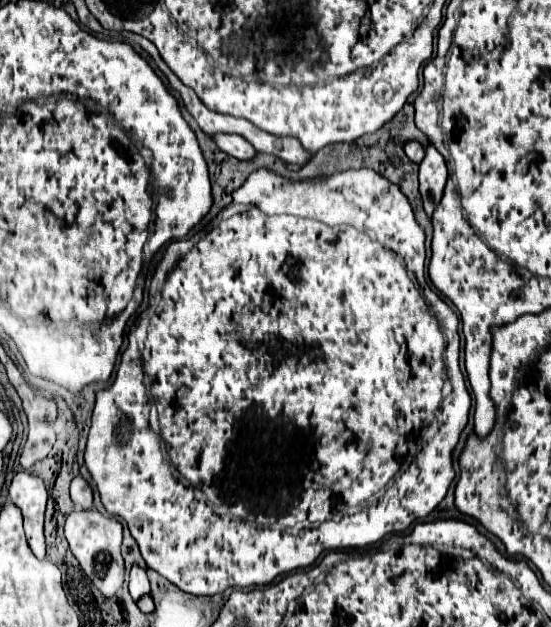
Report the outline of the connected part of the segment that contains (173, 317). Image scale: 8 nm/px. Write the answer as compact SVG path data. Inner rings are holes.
M351 168L351 170L343 170L343 172L331 174L331 176L319 176L319 178L311 178L309 180L301 181L293 181L291 178L285 178L285 176L277 176L277 174L269 172L269 170L257 170L257 172L253 172L253 174L243 182L241 188L237 188L237 190L233 192L233 202L235 202L235 204L245 204L245 206L247 206L247 212L243 212L243 214L233 214L231 218L223 218L223 220L221 220L217 226L213 226L211 232L207 232L203 238L202 234L196 234L189 239L173 240L173 243L171 243L165 250L162 260L158 263L158 266L155 269L150 285L150 296L155 294L163 285L163 288L161 288L161 300L159 300L159 306L157 306L157 310L155 310L155 314L153 314L153 318L151 318L151 324L149 324L150 318L140 318L136 326L134 326L127 334L129 344L127 350L125 350L121 355L121 364L119 364L119 368L117 368L117 374L115 374L113 384L107 386L105 390L97 392L97 402L95 402L93 416L91 416L89 440L87 440L87 448L85 448L85 462L87 462L87 468L89 468L89 472L91 472L91 476L93 476L95 484L97 484L97 490L99 490L99 494L101 494L101 502L103 502L103 506L107 508L107 512L117 514L117 516L121 516L121 518L127 522L127 526L129 526L129 530L131 530L131 536L137 540L139 550L141 550L141 556L145 558L145 562L147 562L149 568L153 568L153 570L159 572L163 578L167 578L171 584L175 584L177 588L181 588L183 592L193 594L193 596L213 596L213 594L221 594L221 592L225 592L227 588L233 588L233 586L249 588L249 586L269 584L269 582L273 582L279 574L287 574L287 572L291 572L291 570L311 566L311 564L313 564L313 562L315 562L323 552L367 546L367 544L373 544L379 542L379 540L383 540L387 534L405 532L413 522L427 518L427 516L429 516L429 514L439 506L439 502L445 498L445 494L447 494L447 490L449 490L449 486L451 486L451 482L453 482L453 478L455 478L455 470L453 470L453 450L455 450L455 446L457 446L457 442L459 442L459 436L461 436L463 428L467 426L469 408L471 408L471 398L469 398L469 392L467 392L467 388L465 388L463 374L459 372L457 314L455 314L455 312L453 312L453 310L451 310L451 308L449 308L449 306L447 306L447 304L445 304L445 302L443 302L443 300L441 300L441 298L439 298L439 296L437 296L429 286L427 286L427 282L425 282L425 276L423 276L423 270L425 270L425 232L423 232L421 224L417 222L417 218L415 218L415 214L413 214L413 208L411 208L409 200L405 198L405 194L401 192L401 188L399 188L397 184L393 184L391 180L387 180L385 176L381 176L381 174L377 174L375 170L369 170L369 168L359 168L359 170ZM411 272L417 276L417 280L419 280L419 284L421 284L421 288L423 288L423 296L425 296L425 298L423 298L423 296L419 294L419 290L415 288L415 282L413 282L413 278L411 278ZM445 368L449 370L449 380L451 380L451 384L453 384L453 392L451 392L451 396L445 398L445 402L443 402L443 394L441 394L441 390L443 390L443 384L445 384L445 380L447 380L447 372L445 372ZM143 370L145 370L147 378L151 380L151 396L155 398L155 404L157 404L157 412L159 412L159 428L161 428L161 436L163 436L163 440L167 442L169 462L171 462L173 468L181 474L181 478L187 478L187 480L195 480L195 482L197 482L197 486L189 484L191 488L199 488L199 486L201 486L203 492L211 494L211 496L207 496L207 502L205 502L205 498L195 498L195 490L189 490L189 486L181 486L181 482L177 482L177 478L173 476L173 470L169 470L169 462L165 462L165 456L163 456L163 452L161 452L159 436L149 428L149 420L147 420L147 418L149 418L149 398L147 398L145 388L143 388ZM441 402L443 402L443 408L441 408L441 412L439 412L439 416L437 416L437 420L439 420L439 432L437 432L437 438L433 438L433 440L429 440L427 444L423 444L423 434L427 432L427 428L429 428L431 422L435 420L435 412L439 410ZM377 494L379 494L379 500L373 502L369 508L365 508L365 504L367 504L373 496L377 496ZM215 500L217 500L217 504L225 504L229 510L227 510L227 512L215 512L215 514L213 514L213 504L209 504L209 502L215 502ZM343 506L345 506L345 508L361 508L361 510L355 512L355 514L349 514L349 516L347 516L347 514L343 514L343 512L345 512ZM299 522L307 522L309 528L307 528L307 530L301 530L299 534L293 536L289 530L295 528Z

